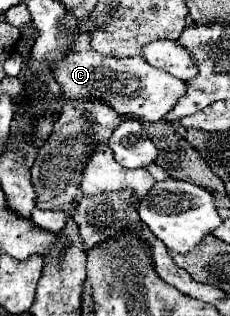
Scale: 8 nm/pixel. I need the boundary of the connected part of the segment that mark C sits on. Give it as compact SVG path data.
M78 34L72 46L68 48L68 54L50 68L54 80L60 84L64 102L70 100L108 102L108 106L112 106L112 110L118 112L120 116L136 118L140 122L162 120L186 90L186 84L182 80L174 78L172 74L166 74L164 70L150 66L140 56L112 58L94 52L88 34Z

